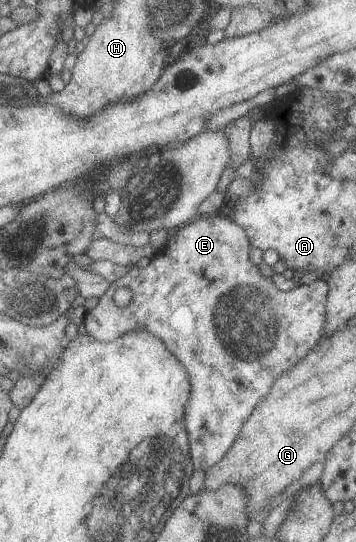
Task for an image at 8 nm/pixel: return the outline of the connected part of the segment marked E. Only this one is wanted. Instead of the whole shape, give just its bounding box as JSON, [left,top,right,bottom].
[84,215,328,471]

